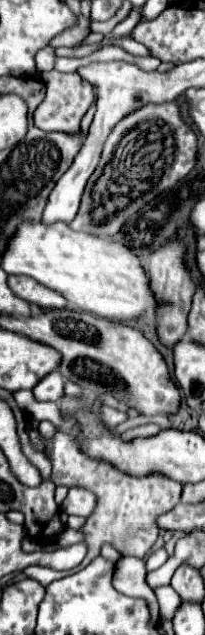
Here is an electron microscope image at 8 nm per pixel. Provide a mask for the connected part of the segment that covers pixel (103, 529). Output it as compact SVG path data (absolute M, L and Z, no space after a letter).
M66 433L54 435L52 449L54 449L54 467L50 481L54 485L64 485L64 487L76 487L76 485L88 487L98 501L98 507L94 509L94 513L88 517L84 525L84 533L86 533L84 543L88 545L88 555L80 567L72 569L69 573L83 569L94 557L98 557L100 547L104 543L112 543L122 555L134 555L142 559L158 537L156 517L172 511L172 507L180 503L184 485L180 485L174 479L166 479L164 475L132 477L108 461L88 457L86 453L82 453L80 441Z

